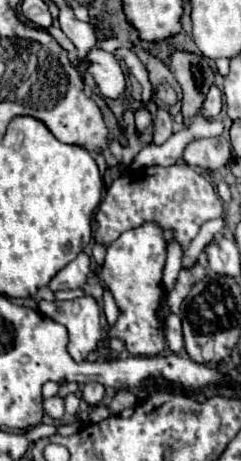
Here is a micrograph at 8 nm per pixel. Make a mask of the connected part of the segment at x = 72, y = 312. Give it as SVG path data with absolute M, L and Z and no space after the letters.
M84 295L80 299L72 299L72 301L50 301L50 303L38 301L38 309L68 329L68 353L74 361L84 361L88 357L88 353L92 353L98 347L98 343L102 339L100 309L90 295Z

